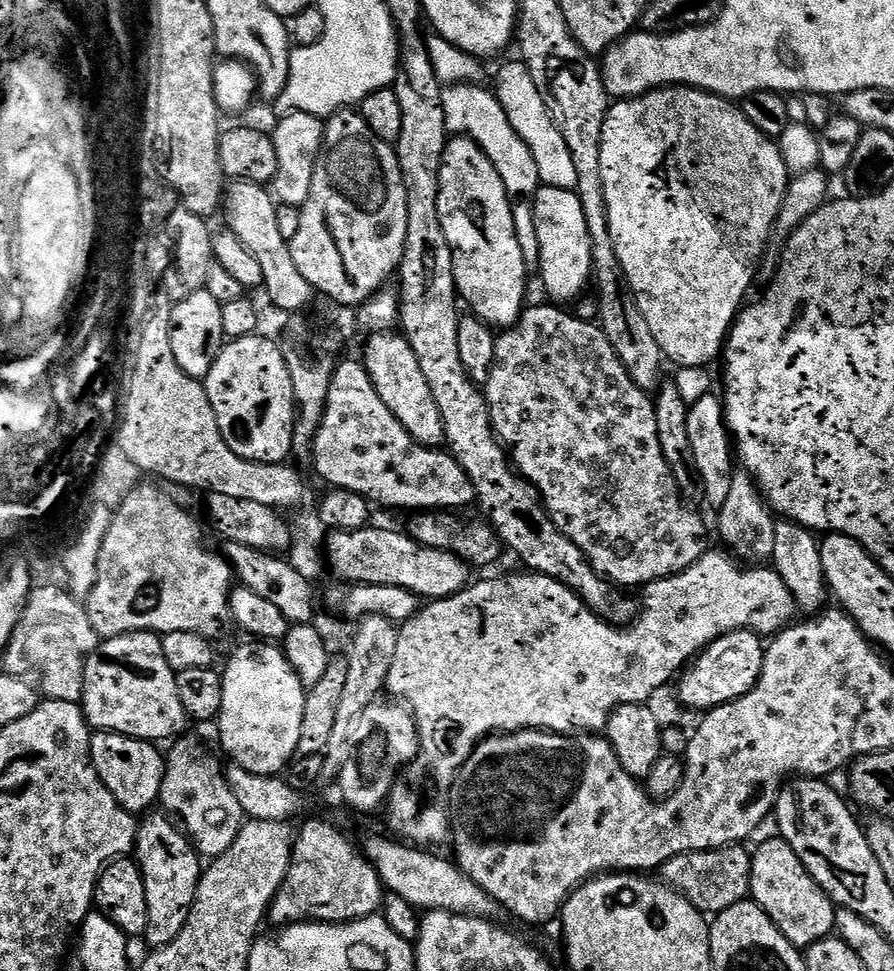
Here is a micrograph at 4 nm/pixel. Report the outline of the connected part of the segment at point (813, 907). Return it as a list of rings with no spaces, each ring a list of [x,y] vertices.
[[[773,838],[760,849],[751,853],[752,867],[749,870],[749,893],[751,899],[778,926],[778,930],[797,950],[807,950],[820,940],[827,940],[836,927],[834,905],[828,895],[820,889],[806,866],[794,854],[784,840]]]

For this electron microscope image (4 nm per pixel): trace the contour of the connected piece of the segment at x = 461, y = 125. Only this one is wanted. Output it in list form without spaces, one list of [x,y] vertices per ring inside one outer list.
[[[480,82],[449,84],[443,89],[442,95],[445,129],[457,137],[472,140],[483,150],[486,158],[490,158],[494,170],[498,170],[509,197],[516,198],[524,195],[527,197],[533,190],[541,187],[542,181],[538,174],[536,160],[533,159],[528,144],[508,121],[504,109],[500,106],[500,100],[491,87],[483,88]]]

